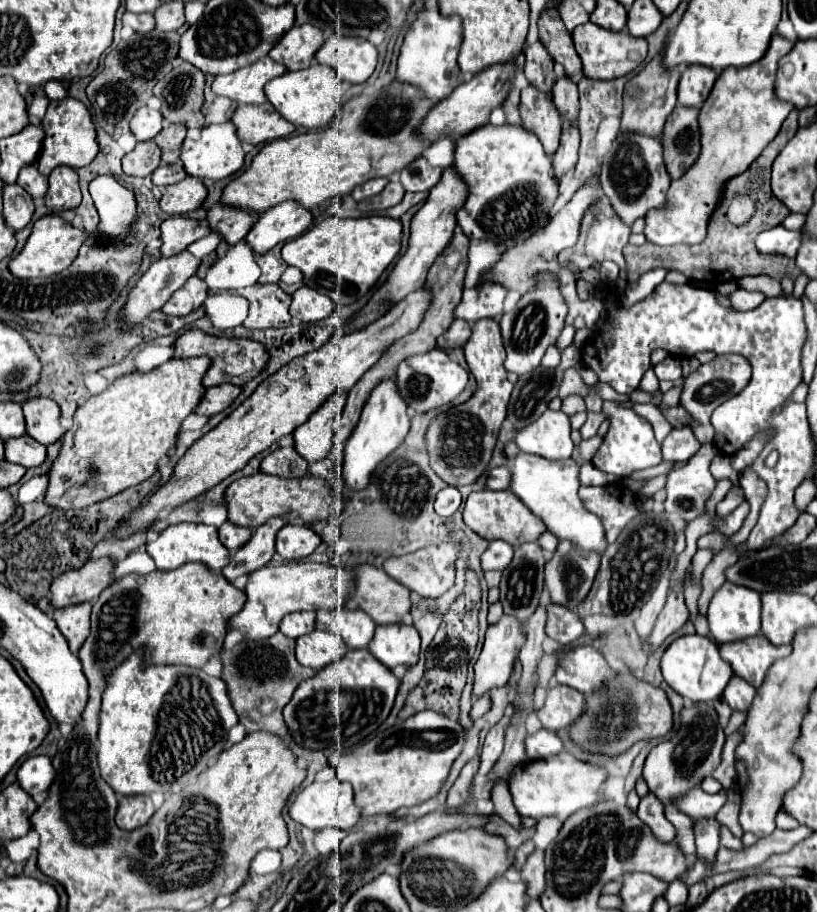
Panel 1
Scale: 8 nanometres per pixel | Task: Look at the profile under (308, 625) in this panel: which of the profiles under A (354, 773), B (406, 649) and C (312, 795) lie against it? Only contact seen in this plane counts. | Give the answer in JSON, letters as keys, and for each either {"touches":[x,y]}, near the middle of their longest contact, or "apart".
{"A":"apart","B":"apart","C":"apart"}

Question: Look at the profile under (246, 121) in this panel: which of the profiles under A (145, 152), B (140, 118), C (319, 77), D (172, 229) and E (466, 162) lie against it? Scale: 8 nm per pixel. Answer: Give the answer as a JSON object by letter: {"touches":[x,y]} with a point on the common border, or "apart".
{"A":"apart","B":"apart","C":{"touches":[281,116]},"D":"apart","E":"apart"}

